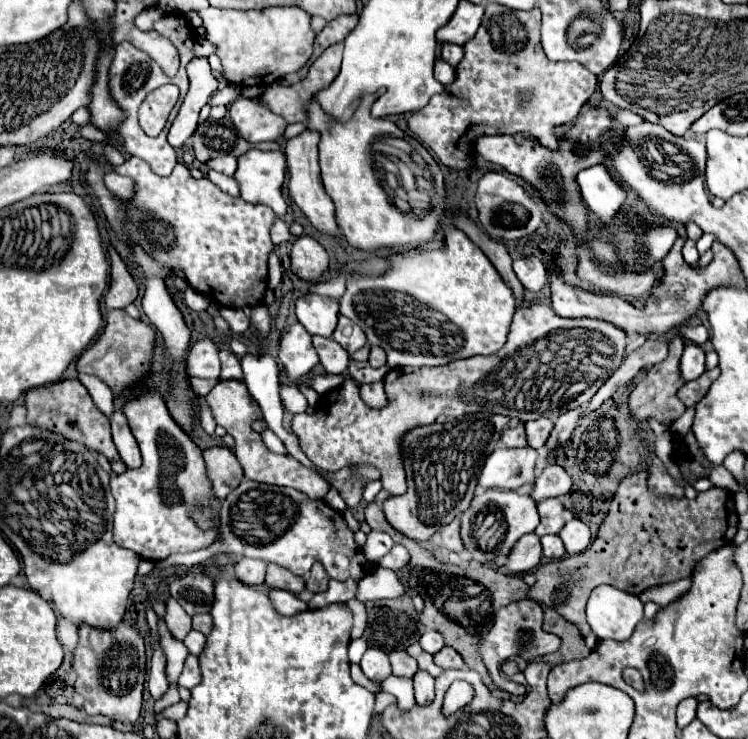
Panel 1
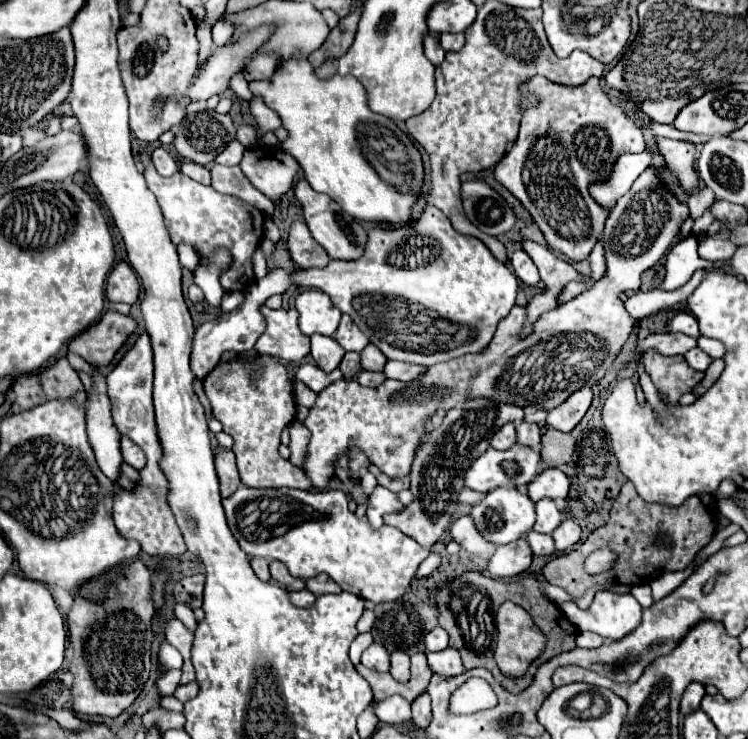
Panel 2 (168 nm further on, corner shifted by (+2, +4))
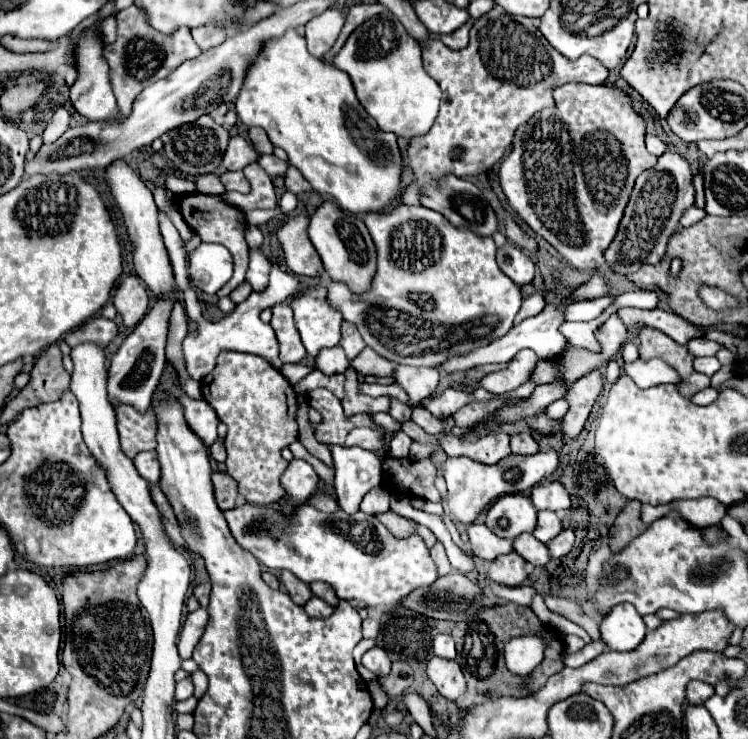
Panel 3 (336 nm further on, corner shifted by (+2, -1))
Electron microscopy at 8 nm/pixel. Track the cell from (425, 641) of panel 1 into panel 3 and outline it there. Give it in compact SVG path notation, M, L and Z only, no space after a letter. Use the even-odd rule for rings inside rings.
M437 634L433 638L433 652L435 652L435 656L453 660L455 658L455 644L453 644L451 634Z

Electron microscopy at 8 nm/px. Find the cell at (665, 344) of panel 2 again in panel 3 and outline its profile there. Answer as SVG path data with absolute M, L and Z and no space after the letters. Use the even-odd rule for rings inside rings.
M693 338L689 340L687 348L689 348L689 354L695 354L695 356L713 356L721 348L721 344L709 342L705 338Z

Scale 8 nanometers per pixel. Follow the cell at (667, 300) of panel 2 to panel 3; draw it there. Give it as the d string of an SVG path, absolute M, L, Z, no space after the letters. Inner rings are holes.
M611 296L589 300L589 302L579 302L579 304L573 304L573 306L567 308L565 318L567 320L593 320L603 310L607 310L611 304L613 304L613 298Z

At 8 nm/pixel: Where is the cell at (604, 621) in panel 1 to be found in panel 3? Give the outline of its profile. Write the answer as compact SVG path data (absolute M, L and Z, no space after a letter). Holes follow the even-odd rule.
M617 604L599 624L601 638L609 650L633 650L647 634L647 626L633 604Z

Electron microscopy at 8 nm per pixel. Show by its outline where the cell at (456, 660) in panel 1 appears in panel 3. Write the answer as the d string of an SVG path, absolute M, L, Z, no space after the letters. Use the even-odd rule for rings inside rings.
M433 656L427 664L427 674L433 680L433 684L437 686L441 696L449 700L457 700L459 696L465 694L465 688L467 688L465 676L455 660Z

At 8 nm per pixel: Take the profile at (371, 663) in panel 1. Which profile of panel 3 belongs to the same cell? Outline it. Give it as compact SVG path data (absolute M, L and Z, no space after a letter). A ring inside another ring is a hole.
M375 646L363 654L363 666L371 670L375 676L387 676L391 670L391 660L383 648Z

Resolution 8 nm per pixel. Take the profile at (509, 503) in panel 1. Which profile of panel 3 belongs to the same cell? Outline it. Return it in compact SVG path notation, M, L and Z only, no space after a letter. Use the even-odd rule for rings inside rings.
M505 494L497 498L485 516L485 526L501 538L517 538L523 532L533 532L537 510L531 498L523 494Z

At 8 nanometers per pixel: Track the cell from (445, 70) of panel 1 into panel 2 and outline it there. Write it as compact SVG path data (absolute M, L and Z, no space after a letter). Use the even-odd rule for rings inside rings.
M425 33L423 49L425 49L425 57L427 57L433 65L437 65L437 63L441 63L441 61L445 59L445 51L443 51L441 43L439 43L431 33Z

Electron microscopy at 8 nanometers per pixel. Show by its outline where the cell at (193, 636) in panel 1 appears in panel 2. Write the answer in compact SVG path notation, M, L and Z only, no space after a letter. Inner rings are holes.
M177 603L177 607L175 607L175 617L177 617L187 629L195 631L197 621L195 621L195 617L193 617L193 609L191 609L189 605L185 605L185 603Z

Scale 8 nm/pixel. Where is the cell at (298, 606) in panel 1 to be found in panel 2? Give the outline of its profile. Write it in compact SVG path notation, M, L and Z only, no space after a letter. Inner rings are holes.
M307 589L297 591L297 593L289 593L289 599L291 599L293 605L297 605L297 607L311 607L311 605L317 601L317 597L315 597L311 591L307 591Z

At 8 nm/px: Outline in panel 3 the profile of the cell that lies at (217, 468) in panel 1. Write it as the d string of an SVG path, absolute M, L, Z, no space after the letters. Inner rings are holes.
M215 470L211 480L213 480L213 488L215 488L217 506L221 510L233 508L237 502L237 482L233 482L233 478L229 478L229 474L221 472L221 470Z

